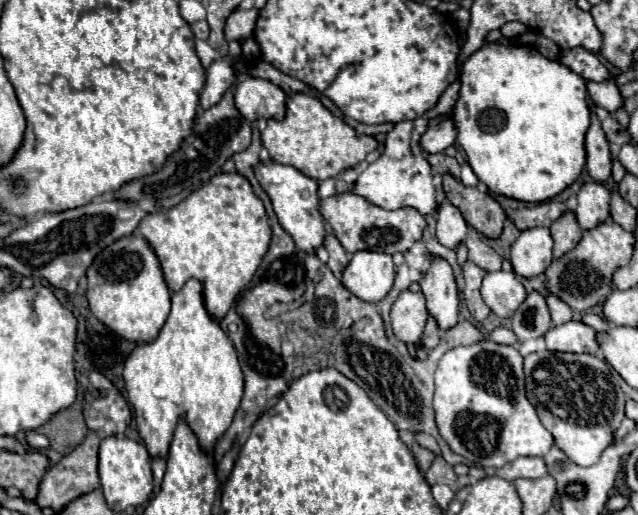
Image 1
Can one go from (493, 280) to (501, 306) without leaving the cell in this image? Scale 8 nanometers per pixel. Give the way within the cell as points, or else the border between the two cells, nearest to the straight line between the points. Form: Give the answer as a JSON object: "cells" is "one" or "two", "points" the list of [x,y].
{"cells":"one","points":[[492,299]]}

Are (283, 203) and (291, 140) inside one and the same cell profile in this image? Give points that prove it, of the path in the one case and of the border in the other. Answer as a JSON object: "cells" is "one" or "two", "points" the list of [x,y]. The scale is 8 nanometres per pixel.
{"cells":"two","points":[[270,160],[278,162],[278,164],[293,166],[296,170],[302,172],[304,176],[313,178],[319,183]]}

